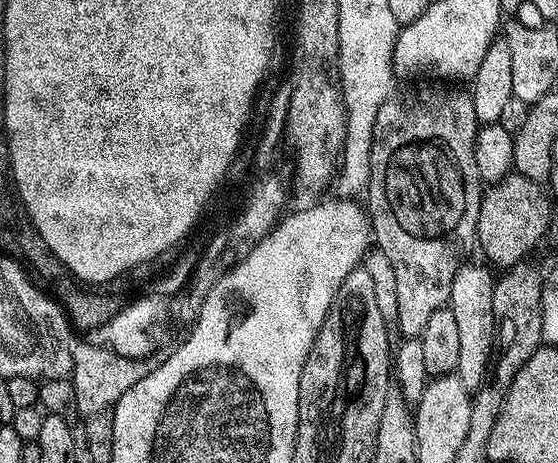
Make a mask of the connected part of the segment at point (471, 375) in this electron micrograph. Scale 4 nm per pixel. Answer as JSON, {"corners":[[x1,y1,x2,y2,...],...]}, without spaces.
{"corners":[[467,262,457,270,449,301,449,307,457,317,457,327,461,330,461,358,457,362,454,375,458,376,461,386,465,386,465,390,472,394,479,389,481,382,487,377,487,370,495,350,493,290,496,277,491,276,490,267,479,264]]}

